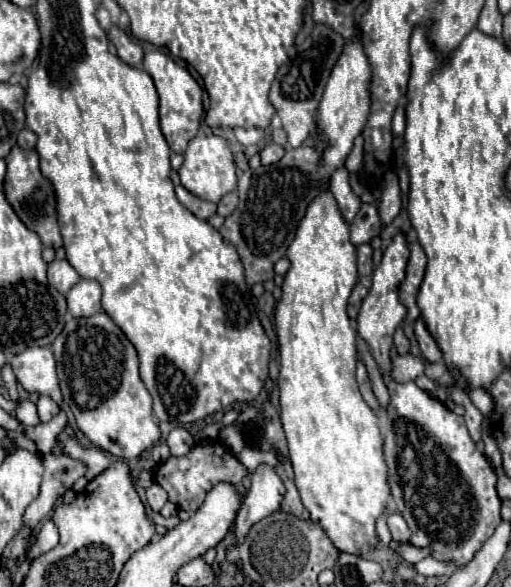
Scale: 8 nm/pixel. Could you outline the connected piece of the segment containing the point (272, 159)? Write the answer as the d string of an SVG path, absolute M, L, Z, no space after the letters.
M271 143L271 145L267 145L265 149L261 149L261 161L263 161L263 165L277 163L277 161L283 157L283 153L285 153L285 149L283 149L281 145Z

